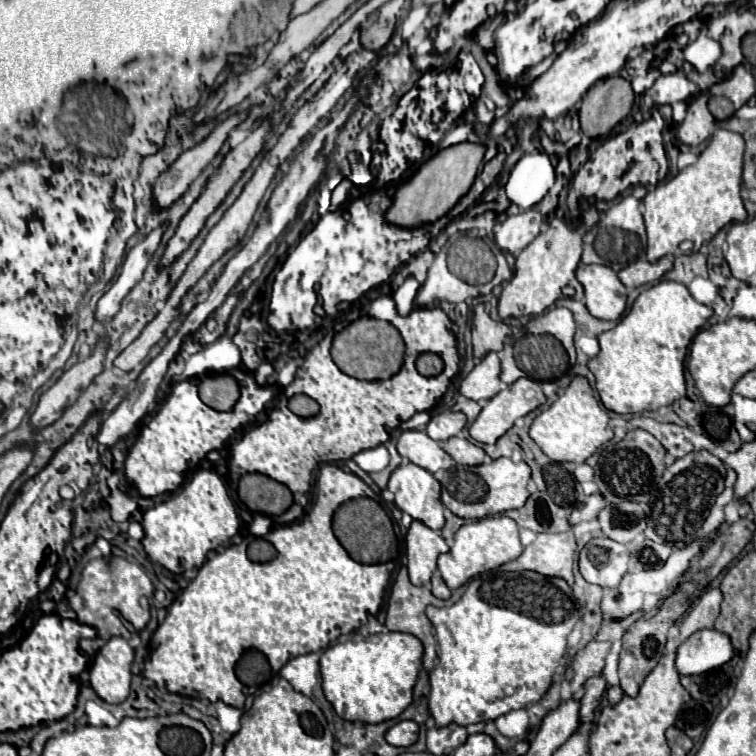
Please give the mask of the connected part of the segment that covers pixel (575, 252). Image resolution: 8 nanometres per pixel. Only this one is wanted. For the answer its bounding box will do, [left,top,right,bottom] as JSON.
[498,220,582,318]

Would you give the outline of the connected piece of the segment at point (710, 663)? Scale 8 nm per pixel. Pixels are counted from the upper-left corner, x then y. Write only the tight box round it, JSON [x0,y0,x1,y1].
[676,630,734,674]

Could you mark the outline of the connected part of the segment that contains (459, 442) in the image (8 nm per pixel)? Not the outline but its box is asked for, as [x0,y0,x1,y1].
[440,438,486,466]

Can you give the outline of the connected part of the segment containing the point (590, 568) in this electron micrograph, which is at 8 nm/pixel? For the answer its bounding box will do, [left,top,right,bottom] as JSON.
[580,538,630,588]

